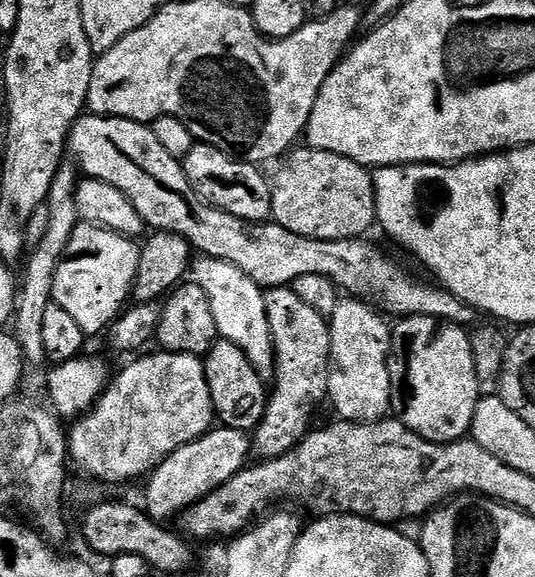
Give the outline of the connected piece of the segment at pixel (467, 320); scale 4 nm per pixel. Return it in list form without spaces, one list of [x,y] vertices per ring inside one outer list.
[[[81,114],[72,124],[68,133],[66,151],[73,155],[75,166],[87,178],[106,181],[106,185],[114,185],[138,209],[145,224],[156,231],[169,231],[182,238],[192,246],[193,252],[209,259],[221,259],[246,273],[262,289],[269,287],[287,287],[298,277],[316,274],[318,277],[330,277],[337,287],[349,296],[371,301],[381,312],[389,316],[407,317],[409,315],[425,315],[435,319],[447,319],[449,323],[472,325],[477,322],[478,313],[470,305],[466,305],[449,291],[431,282],[419,283],[412,275],[407,275],[392,259],[387,259],[376,247],[371,247],[363,238],[359,239],[311,239],[298,233],[290,233],[290,229],[282,229],[275,221],[251,223],[242,217],[234,217],[234,213],[226,213],[222,209],[210,206],[197,195],[196,190],[184,172],[181,160],[170,157],[162,145],[158,145],[158,137],[154,137],[151,126],[135,123],[132,119],[114,119],[106,115]]]

